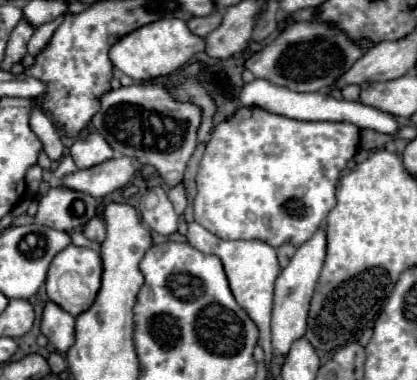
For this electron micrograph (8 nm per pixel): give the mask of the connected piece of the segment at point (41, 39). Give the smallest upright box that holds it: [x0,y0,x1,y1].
[28,18,62,56]

